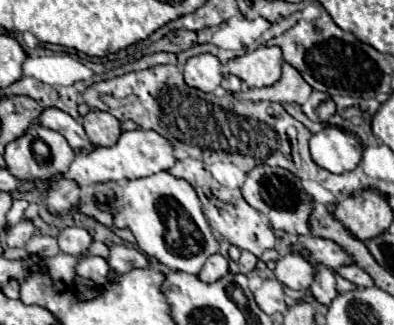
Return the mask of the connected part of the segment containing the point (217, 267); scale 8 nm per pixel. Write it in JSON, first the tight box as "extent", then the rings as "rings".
{"extent":[198,255,228,283],"rings":[[[212,255],[208,257],[206,265],[202,267],[202,271],[198,273],[198,277],[206,283],[212,283],[212,281],[218,281],[220,277],[228,275],[228,261],[222,257],[222,255]]]}

